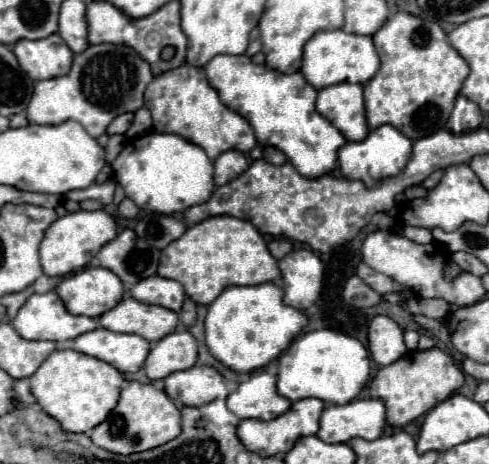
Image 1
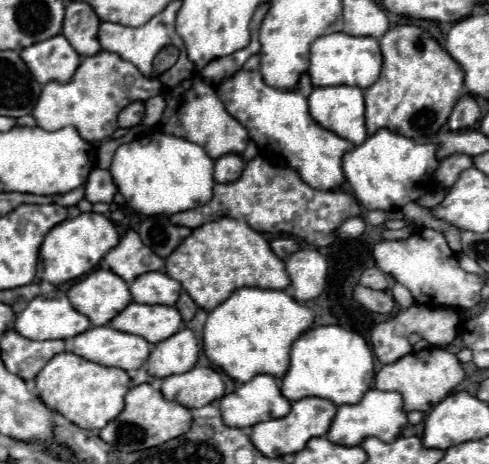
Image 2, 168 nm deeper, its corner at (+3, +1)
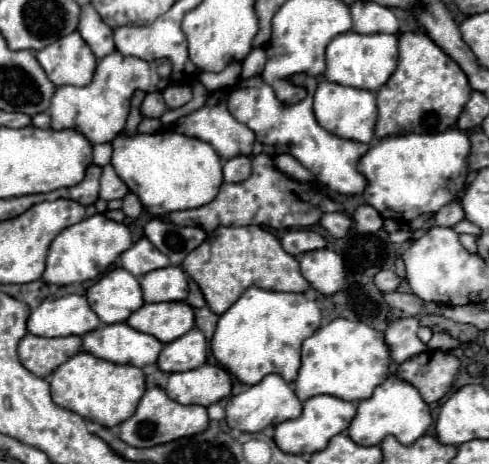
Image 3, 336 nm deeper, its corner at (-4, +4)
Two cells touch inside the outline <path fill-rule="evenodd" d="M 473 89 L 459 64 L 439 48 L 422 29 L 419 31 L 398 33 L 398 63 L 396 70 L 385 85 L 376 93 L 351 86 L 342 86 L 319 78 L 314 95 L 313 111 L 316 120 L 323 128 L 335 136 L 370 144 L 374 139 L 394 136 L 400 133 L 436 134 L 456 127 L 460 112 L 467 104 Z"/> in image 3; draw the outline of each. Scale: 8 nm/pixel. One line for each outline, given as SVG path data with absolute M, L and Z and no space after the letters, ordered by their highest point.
M422 29L398 33L398 63L385 85L376 91L376 139L400 133L436 134L456 127L473 89L459 64Z
M319 78L317 89L314 93L313 111L316 120L323 128L335 136L370 144L375 136L377 121L376 93L351 86L342 86Z

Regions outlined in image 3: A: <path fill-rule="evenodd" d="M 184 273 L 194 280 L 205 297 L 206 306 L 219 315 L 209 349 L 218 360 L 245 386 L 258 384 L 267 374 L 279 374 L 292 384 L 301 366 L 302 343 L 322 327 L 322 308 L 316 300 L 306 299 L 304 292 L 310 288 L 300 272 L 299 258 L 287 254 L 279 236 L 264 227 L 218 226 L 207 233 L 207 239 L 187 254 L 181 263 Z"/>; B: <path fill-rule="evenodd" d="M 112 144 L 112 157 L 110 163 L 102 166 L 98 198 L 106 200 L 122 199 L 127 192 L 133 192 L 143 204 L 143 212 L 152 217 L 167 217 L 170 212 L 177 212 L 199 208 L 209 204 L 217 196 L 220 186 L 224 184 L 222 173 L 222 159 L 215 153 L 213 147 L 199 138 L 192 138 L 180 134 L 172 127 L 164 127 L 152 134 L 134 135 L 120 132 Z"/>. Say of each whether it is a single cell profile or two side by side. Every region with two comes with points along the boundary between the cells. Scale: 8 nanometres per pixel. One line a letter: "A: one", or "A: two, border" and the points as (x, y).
A: two, border (302, 293), (274, 291), (251, 285), (219, 315)
B: two, border (111, 163), (116, 175), (130, 190)

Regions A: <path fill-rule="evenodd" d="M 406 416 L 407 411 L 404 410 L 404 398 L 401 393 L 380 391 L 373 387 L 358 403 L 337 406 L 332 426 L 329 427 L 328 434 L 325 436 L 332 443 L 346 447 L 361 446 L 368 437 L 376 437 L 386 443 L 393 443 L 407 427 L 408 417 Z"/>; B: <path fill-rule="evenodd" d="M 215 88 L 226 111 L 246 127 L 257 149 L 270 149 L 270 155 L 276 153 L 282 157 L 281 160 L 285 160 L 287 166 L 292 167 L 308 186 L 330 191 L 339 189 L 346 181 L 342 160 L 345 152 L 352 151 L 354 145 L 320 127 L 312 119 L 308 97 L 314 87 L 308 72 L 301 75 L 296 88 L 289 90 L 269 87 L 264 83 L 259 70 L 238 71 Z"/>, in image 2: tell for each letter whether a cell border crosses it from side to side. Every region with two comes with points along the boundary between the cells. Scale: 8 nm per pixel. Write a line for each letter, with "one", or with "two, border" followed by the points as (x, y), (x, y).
A: one
B: one

